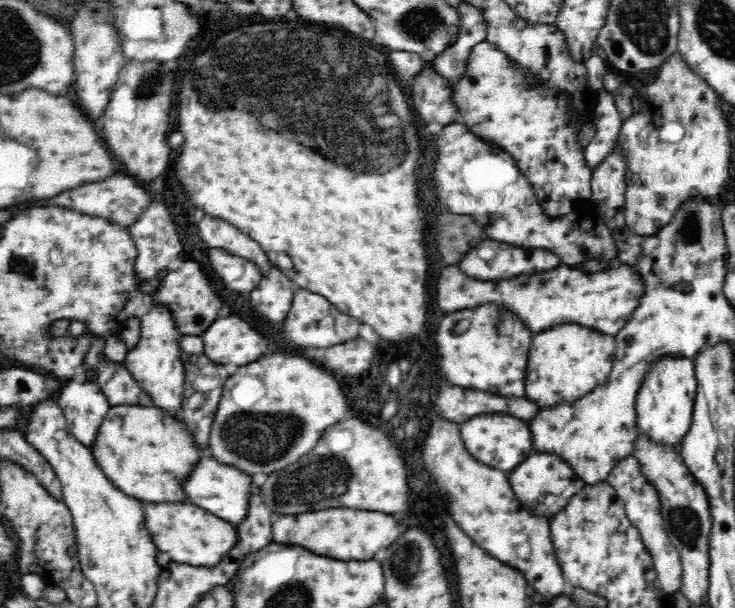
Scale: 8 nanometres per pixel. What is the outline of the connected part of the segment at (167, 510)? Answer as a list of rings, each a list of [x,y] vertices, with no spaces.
[[[192,502],[146,503],[145,515],[158,550],[167,553],[171,561],[176,563],[214,568],[228,558],[229,552],[240,542],[240,535],[238,535],[240,531],[237,525],[221,519]]]

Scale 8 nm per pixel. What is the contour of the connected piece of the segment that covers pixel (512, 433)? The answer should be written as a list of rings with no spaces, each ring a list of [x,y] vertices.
[[[484,413],[460,423],[462,440],[470,454],[484,464],[500,470],[514,470],[534,451],[534,439],[529,422],[506,414]]]

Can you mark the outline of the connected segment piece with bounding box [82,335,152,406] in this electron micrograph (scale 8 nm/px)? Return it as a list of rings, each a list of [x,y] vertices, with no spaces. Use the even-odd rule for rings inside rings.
[[[105,335],[98,338],[90,352],[86,354],[86,360],[82,369],[96,369],[98,378],[96,384],[109,400],[110,406],[119,404],[152,405],[152,397],[142,385],[132,377],[130,371],[118,362],[105,362],[101,358],[101,350]]]

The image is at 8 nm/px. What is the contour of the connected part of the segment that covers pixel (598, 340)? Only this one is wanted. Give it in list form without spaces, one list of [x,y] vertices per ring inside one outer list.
[[[565,323],[533,334],[526,368],[525,394],[538,401],[542,409],[554,407],[562,401],[582,398],[593,388],[602,386],[608,380],[616,360],[617,340],[614,335],[582,324]]]

